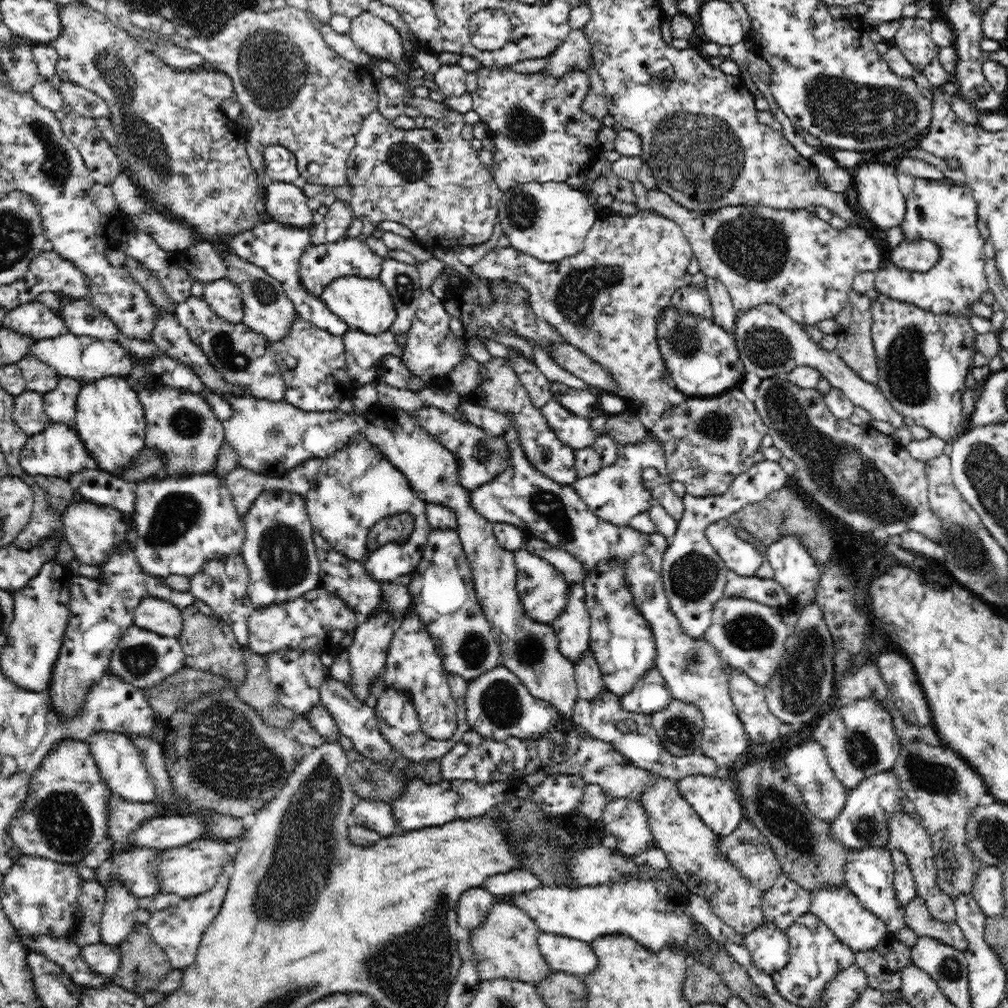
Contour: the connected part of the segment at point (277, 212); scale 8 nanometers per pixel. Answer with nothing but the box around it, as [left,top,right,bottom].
[264,181,321,228]

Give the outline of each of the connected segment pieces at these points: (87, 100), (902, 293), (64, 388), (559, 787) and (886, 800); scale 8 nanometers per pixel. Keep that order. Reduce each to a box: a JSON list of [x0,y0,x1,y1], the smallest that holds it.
[[49,76,110,119],[875,170,989,318],[43,376,81,428],[530,775,586,816],[830,771,904,849]]

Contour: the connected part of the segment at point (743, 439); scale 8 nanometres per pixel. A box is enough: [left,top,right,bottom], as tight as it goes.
[648,387,768,497]

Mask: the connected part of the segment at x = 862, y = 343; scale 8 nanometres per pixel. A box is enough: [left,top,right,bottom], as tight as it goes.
[835,288,878,384]

